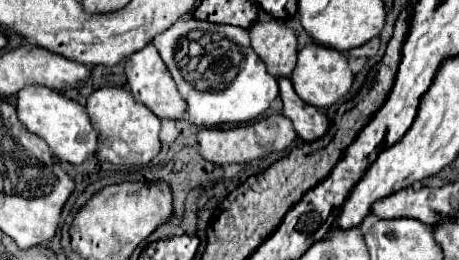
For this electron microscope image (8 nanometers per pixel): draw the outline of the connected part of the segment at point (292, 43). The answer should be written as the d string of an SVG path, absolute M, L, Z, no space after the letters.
M257 21L251 29L251 47L275 77L291 77L297 63L297 37L277 21Z

